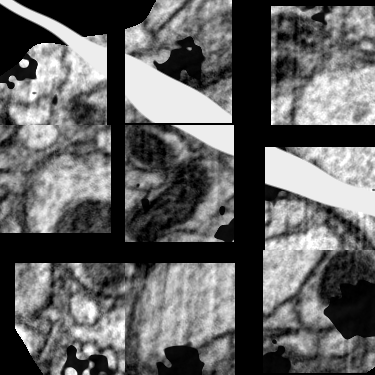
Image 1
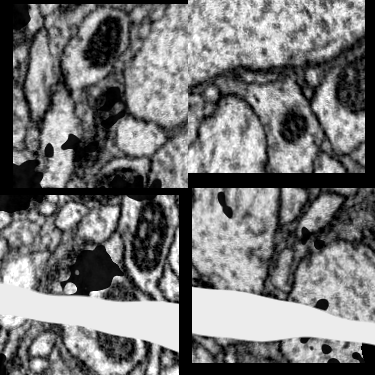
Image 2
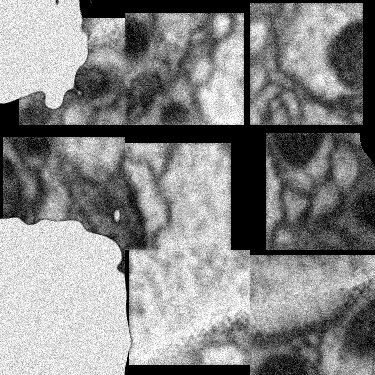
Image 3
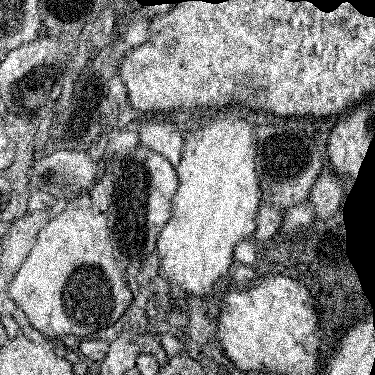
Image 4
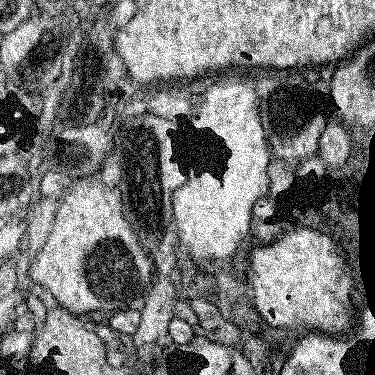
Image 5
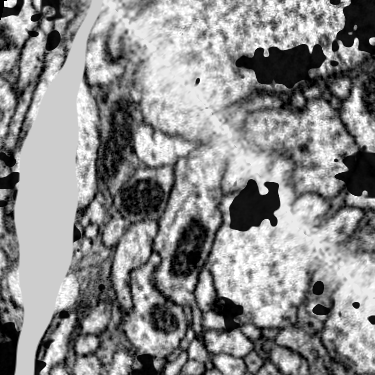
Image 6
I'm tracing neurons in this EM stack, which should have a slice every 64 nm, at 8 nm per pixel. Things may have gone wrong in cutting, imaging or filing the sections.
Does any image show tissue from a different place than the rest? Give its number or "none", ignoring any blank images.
none

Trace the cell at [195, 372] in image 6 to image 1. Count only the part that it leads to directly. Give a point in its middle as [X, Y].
[82, 309]

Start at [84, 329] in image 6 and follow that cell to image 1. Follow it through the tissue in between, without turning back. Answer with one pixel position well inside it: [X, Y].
[11, 183]

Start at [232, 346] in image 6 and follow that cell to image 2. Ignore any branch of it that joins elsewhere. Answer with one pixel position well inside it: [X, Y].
[174, 374]

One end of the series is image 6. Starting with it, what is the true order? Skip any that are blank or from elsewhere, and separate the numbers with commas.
6, 2, 1, 3, 5, 4

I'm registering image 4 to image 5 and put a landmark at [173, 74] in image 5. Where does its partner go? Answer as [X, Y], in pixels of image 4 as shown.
[172, 109]

